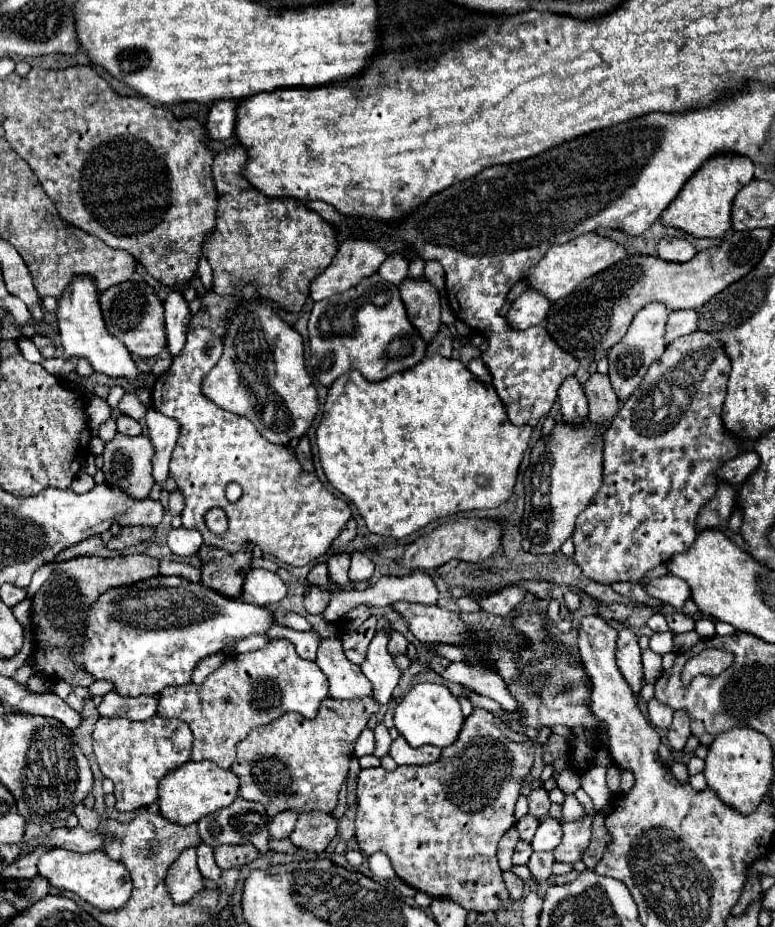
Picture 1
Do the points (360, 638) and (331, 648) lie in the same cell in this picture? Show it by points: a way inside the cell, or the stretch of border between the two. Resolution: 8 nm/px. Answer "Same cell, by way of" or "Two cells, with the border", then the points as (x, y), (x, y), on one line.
Two cells, with the border (339, 637), (341, 640), (341, 647), (343, 648), (345, 657), (347, 657), (347, 659), (349, 659), (351, 663), (361, 666)

